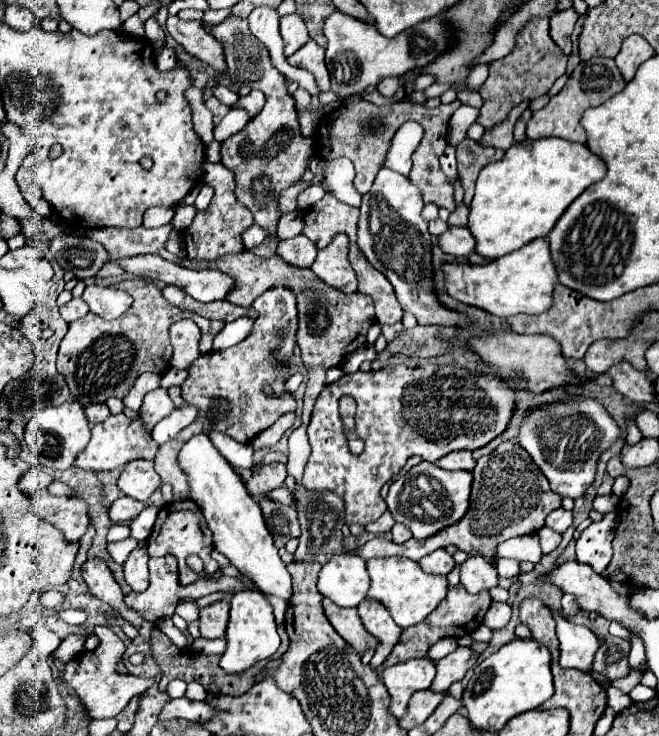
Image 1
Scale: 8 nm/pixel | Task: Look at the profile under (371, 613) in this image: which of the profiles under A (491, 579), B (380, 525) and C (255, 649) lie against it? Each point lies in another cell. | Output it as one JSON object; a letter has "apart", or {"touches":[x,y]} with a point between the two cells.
{"A":"apart","B":"apart","C":"apart"}

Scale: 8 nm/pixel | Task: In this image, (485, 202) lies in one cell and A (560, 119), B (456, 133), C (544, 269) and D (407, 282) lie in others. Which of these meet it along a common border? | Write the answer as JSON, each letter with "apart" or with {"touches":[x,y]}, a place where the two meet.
{"A":{"touches":[559,137]},"B":"apart","C":{"touches":[519,248]},"D":"apart"}

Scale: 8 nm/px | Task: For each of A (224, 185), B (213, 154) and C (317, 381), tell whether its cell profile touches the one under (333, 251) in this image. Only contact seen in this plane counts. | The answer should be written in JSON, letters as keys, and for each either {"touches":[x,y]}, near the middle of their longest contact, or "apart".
{"A":"apart","B":"apart","C":{"touches":[330,284]}}

